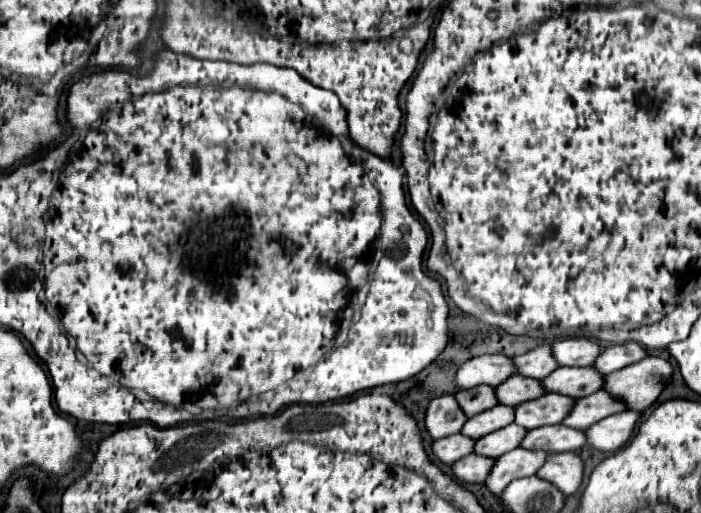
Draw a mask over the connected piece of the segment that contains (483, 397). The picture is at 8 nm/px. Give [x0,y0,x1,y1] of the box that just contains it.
[455,384,499,416]

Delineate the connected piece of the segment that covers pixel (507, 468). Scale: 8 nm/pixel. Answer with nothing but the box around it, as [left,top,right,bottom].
[485,448,549,494]

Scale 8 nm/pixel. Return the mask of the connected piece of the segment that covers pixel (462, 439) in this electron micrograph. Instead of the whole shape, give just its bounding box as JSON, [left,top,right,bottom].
[433,434,475,464]

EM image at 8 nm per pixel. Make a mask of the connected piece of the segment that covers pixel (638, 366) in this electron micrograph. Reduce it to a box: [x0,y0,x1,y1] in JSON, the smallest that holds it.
[605,356,673,412]

